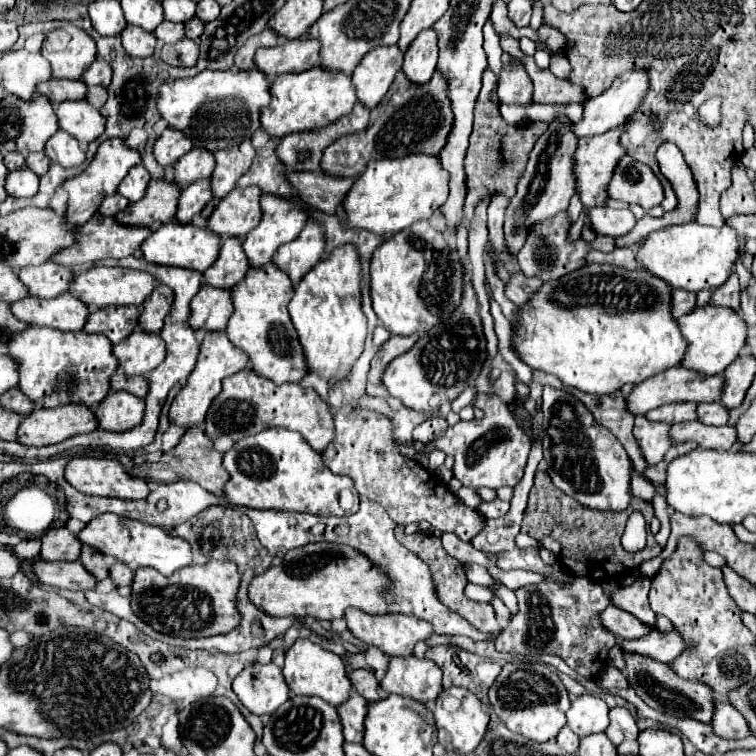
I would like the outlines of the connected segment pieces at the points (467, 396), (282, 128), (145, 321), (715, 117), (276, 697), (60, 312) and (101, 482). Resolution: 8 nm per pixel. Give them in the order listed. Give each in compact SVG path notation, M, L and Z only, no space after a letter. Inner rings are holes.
M470 385L466 387L466 389L464 389L464 391L451 403L451 410L455 413L459 413L466 405L472 404L476 394L477 390L474 386Z
M314 67L298 75L280 75L270 83L270 95L270 105L262 107L260 111L260 123L272 139L328 127L330 123L348 115L356 103L356 93L350 77L344 73L330 73L322 67Z
M156 283L150 297L142 303L142 311L140 311L140 317L138 317L140 329L146 331L146 333L158 335L162 331L164 317L168 315L172 301L174 301L174 293L170 291L170 287Z
M712 97L698 107L698 117L706 127L718 127L720 123L720 99Z
M250 663L234 679L234 693L254 715L274 713L288 699L288 685L282 669L274 663Z
M68 293L54 299L24 297L12 303L10 309L16 319L28 325L42 325L58 331L80 331L90 315L88 307Z
M74 457L66 465L66 481L86 493L118 499L144 499L148 495L148 483L144 479L130 477L124 467L114 459Z

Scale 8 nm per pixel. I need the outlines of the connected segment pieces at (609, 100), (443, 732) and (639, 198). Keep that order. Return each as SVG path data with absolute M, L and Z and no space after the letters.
M630 71L620 75L612 87L608 91L604 91L598 97L592 97L584 103L584 115L578 123L572 123L572 131L576 137L590 137L590 135L600 135L610 131L612 127L618 127L622 123L626 123L626 119L638 109L638 105L642 103L644 95L648 91L648 77L642 71Z
M464 687L442 689L438 699L434 701L432 713L436 719L436 727L438 727L438 743L444 745L444 749L456 751L456 753L472 753L482 741L488 721L490 721L490 715L484 709L482 701Z
M624 155L610 179L608 199L620 199L626 203L636 203L644 209L652 209L660 205L664 191L650 167L632 159L630 155Z

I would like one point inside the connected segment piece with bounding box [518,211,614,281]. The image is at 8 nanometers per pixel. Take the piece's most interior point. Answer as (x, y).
(547, 253)

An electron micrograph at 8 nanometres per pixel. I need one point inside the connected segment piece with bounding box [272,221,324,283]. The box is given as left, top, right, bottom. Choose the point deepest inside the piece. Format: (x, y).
(296, 258)

